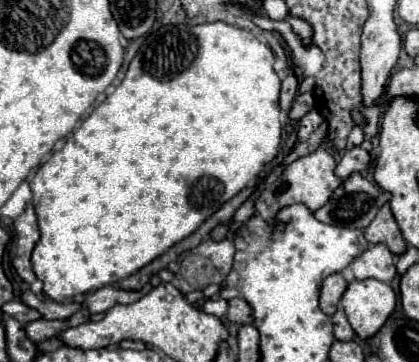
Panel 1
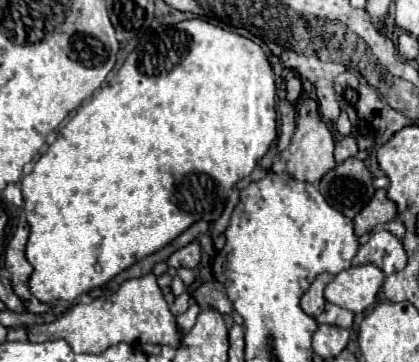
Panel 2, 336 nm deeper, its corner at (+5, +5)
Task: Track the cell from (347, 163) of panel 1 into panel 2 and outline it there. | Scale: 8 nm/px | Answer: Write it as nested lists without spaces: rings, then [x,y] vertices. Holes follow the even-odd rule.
[[[345,136],[335,144],[335,162],[341,164],[345,158],[351,158],[357,154],[357,142],[353,136]]]

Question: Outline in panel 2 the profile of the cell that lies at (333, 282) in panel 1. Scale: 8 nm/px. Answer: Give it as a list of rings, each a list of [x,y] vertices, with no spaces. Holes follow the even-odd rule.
[[[319,274],[315,278],[315,282],[309,286],[309,290],[301,296],[301,308],[305,314],[317,318],[317,314],[321,314],[323,306],[325,306],[325,298],[323,298],[323,290],[325,286],[333,280],[331,274]]]

